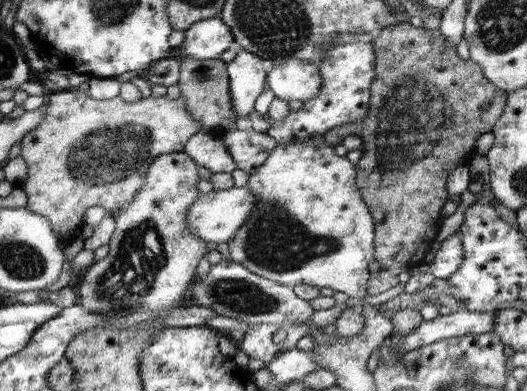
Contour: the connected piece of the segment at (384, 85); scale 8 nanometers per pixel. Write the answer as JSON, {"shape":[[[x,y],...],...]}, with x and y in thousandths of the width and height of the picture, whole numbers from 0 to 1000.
{"shape":[[[778,56],[753,59],[715,82],[706,110],[715,189],[702,223],[702,276],[693,309],[636,325],[613,348],[632,376],[647,368],[658,345],[685,353],[685,407],[676,417],[677,463],[713,570],[712,668],[717,668],[721,691],[704,706],[700,749],[715,754],[750,734],[759,721],[757,698],[776,696],[805,670],[833,591],[837,529],[852,519],[844,463],[852,463],[875,407],[898,402],[901,361],[937,330],[939,312],[960,279],[964,235],[926,205],[901,156],[879,156],[865,125],[852,125],[833,74],[810,79],[784,69]]]}

